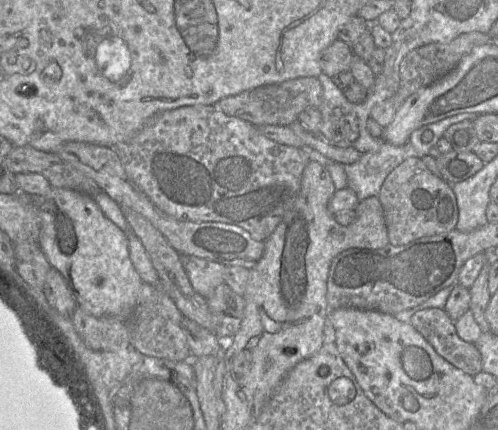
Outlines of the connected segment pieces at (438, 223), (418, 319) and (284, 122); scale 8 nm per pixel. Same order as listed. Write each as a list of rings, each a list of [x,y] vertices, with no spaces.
[[[408,158],[394,168],[386,177],[378,198],[384,211],[389,244],[392,246],[403,246],[456,228],[458,206],[451,184],[440,175],[430,172],[421,158]]]
[[[430,308],[418,311],[411,317],[410,325],[423,336],[439,356],[457,369],[472,377],[482,371],[481,354],[475,344],[465,342],[458,336],[455,323],[443,309]]]
[[[302,77],[284,81],[278,84],[263,85],[240,94],[225,97],[213,106],[225,115],[239,118],[255,127],[261,125],[289,126],[298,120],[299,114],[306,108],[318,108],[322,102],[323,89],[317,77]]]

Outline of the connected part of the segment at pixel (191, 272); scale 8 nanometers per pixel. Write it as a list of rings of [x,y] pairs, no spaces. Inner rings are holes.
[[[182,255],[182,264],[193,289],[208,298],[225,282],[226,266],[204,258]]]

